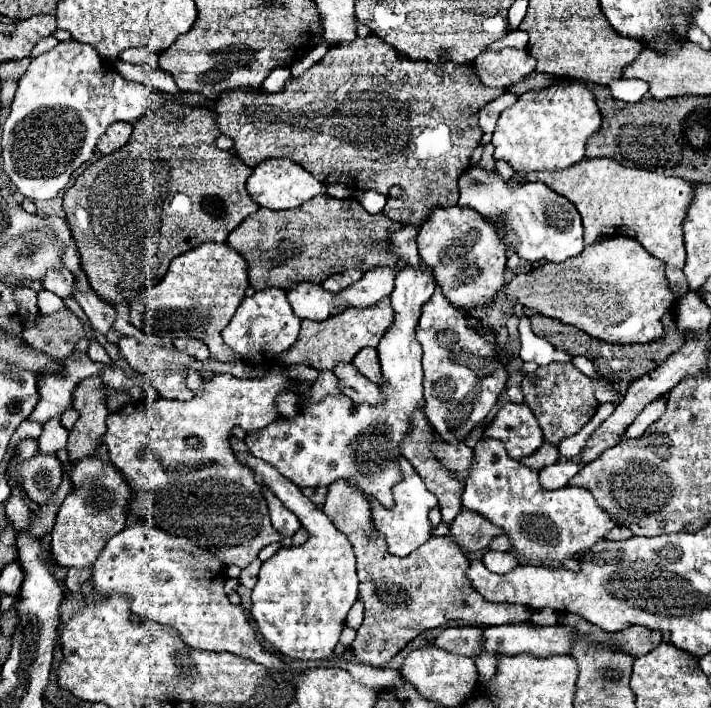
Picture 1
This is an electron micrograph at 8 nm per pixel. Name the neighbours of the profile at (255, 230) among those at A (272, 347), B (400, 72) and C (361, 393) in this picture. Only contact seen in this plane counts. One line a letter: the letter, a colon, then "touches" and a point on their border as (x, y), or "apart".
A: touches (271, 287)
B: touches (391, 219)
C: apart

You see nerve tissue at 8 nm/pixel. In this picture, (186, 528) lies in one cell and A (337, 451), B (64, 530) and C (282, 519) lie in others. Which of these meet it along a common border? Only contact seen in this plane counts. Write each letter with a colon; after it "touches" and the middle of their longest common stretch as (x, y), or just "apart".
A: touches (267, 425)
B: touches (128, 483)
C: touches (269, 515)

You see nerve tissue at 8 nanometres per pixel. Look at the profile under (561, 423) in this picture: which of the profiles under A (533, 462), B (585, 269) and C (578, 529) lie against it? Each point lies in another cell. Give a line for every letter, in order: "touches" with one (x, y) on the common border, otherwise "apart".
A: touches (551, 443)
B: apart
C: apart

